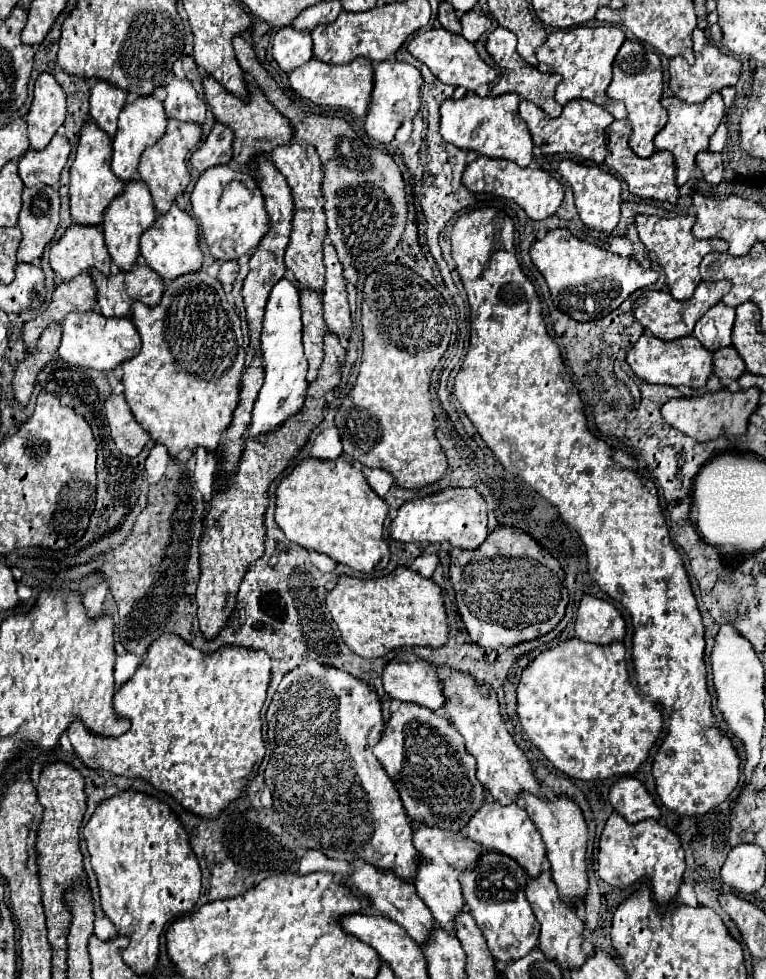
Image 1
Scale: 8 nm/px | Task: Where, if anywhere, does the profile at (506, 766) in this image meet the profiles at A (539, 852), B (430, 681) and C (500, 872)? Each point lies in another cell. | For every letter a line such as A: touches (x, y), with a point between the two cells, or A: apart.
A: touches (500, 803)
B: touches (441, 685)
C: apart

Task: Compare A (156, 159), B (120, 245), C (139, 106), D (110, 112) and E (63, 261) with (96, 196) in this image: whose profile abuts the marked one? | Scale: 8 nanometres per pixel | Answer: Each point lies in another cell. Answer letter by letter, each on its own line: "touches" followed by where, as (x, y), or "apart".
A: apart
B: touches (111, 202)
C: touches (110, 164)
D: touches (101, 128)
E: touches (86, 225)

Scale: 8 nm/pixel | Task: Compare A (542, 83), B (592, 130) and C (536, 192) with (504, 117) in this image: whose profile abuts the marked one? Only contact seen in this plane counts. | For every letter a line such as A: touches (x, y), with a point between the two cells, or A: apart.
A: touches (506, 93)
B: touches (525, 123)
C: touches (505, 159)

